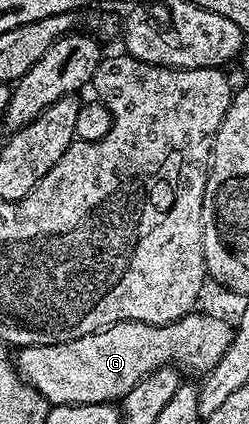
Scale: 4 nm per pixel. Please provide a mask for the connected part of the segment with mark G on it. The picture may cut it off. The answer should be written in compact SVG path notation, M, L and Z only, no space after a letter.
M201 311L189 313L171 325L118 321L107 329L59 345L27 345L16 353L16 368L41 397L55 405L105 405L122 398L152 371L162 365L191 369L205 375L220 363L232 340L231 322Z

